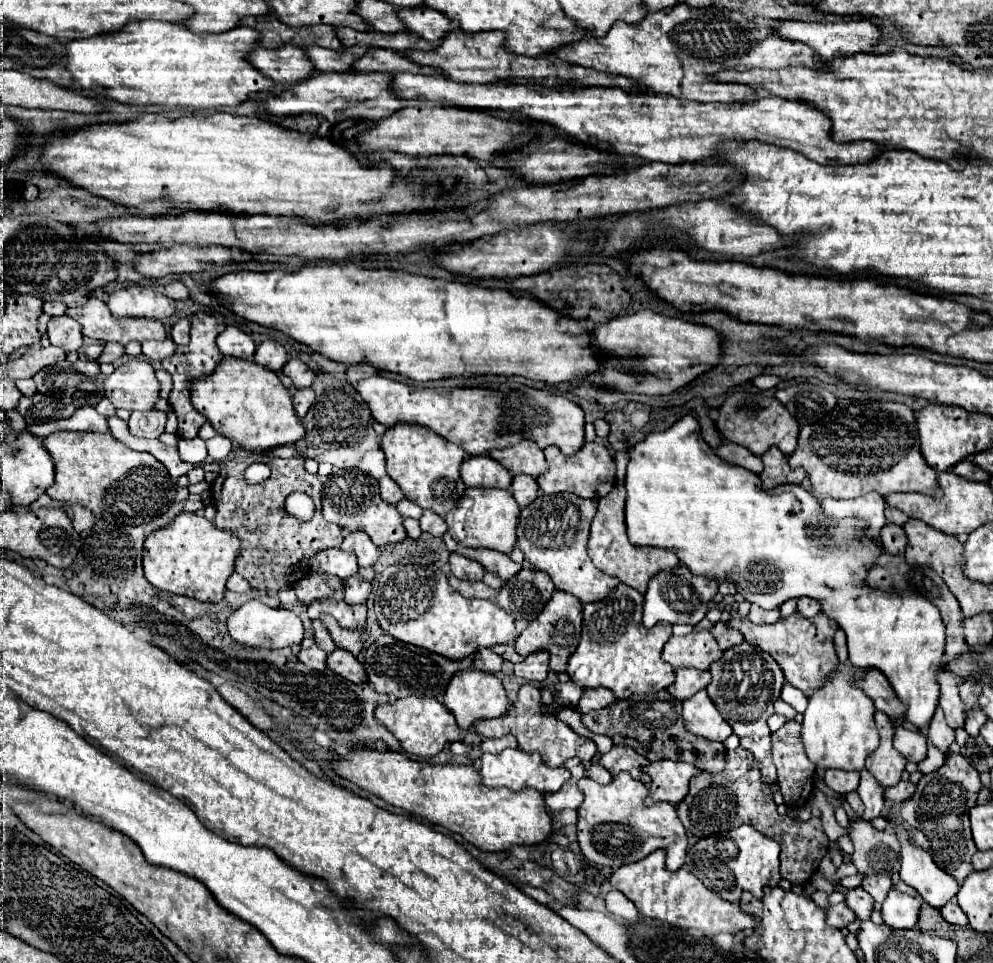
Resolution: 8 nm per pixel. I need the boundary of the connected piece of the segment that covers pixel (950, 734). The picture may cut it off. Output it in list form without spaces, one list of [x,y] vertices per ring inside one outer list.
[[[938,708],[934,718],[928,724],[928,732],[926,732],[928,740],[942,752],[946,752],[950,748],[950,744],[954,742],[954,730],[946,724],[944,720],[944,712]]]

